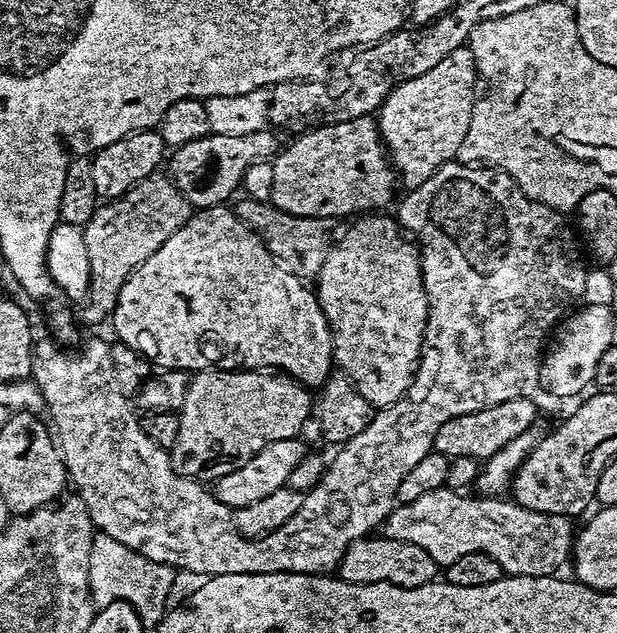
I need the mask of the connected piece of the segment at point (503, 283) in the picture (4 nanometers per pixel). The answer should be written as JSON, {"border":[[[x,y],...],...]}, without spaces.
{"border":[[[458,159],[446,161],[433,175],[429,175],[429,179],[425,179],[425,183],[421,183],[421,187],[410,190],[406,196],[407,198],[399,205],[397,220],[400,226],[417,242],[419,262],[423,272],[423,290],[427,296],[427,322],[423,332],[419,369],[415,372],[413,383],[409,387],[409,391],[403,396],[402,401],[382,406],[376,412],[375,418],[369,423],[369,427],[365,427],[365,431],[361,431],[361,435],[353,435],[353,439],[349,439],[344,445],[338,446],[336,453],[339,454],[330,458],[325,475],[313,488],[303,493],[303,502],[301,507],[297,507],[297,515],[293,515],[293,519],[289,519],[289,523],[277,527],[277,531],[267,533],[263,537],[246,537],[245,534],[239,532],[238,526],[235,525],[234,516],[230,512],[219,511],[223,513],[215,513],[217,502],[214,492],[204,482],[196,481],[194,477],[186,477],[178,473],[171,462],[170,452],[164,446],[158,445],[153,439],[149,439],[149,435],[145,435],[145,431],[139,422],[140,414],[135,413],[134,407],[131,406],[132,402],[125,395],[125,391],[121,391],[121,387],[117,383],[117,371],[113,371],[113,355],[111,354],[111,345],[108,342],[91,341],[80,353],[70,353],[67,350],[70,348],[56,343],[54,340],[41,341],[39,339],[35,341],[31,377],[36,387],[43,392],[46,412],[51,412],[49,421],[57,434],[59,451],[63,455],[63,466],[67,469],[70,484],[72,486],[75,484],[76,489],[74,490],[85,503],[98,532],[112,536],[118,543],[148,557],[149,560],[170,565],[179,571],[188,569],[191,573],[203,573],[202,575],[212,577],[217,575],[249,575],[250,573],[327,575],[338,570],[345,551],[349,551],[349,547],[354,541],[362,537],[372,536],[382,526],[383,520],[395,509],[399,501],[397,487],[401,487],[401,479],[405,479],[405,475],[409,475],[409,471],[413,471],[413,467],[417,463],[421,463],[421,459],[425,459],[427,453],[434,450],[435,436],[437,431],[441,431],[441,423],[449,423],[449,419],[457,419],[457,415],[469,415],[473,411],[481,411],[485,407],[493,407],[497,403],[509,403],[509,399],[534,398],[536,396],[535,389],[540,388],[539,376],[543,366],[545,346],[548,344],[553,330],[562,322],[568,310],[576,304],[574,301],[578,302],[585,291],[585,279],[589,265],[583,262],[585,253],[581,248],[581,241],[576,230],[572,226],[571,229],[567,226],[567,221],[563,218],[566,216],[560,210],[551,209],[545,203],[526,197],[515,179],[498,167],[464,163]]]}

